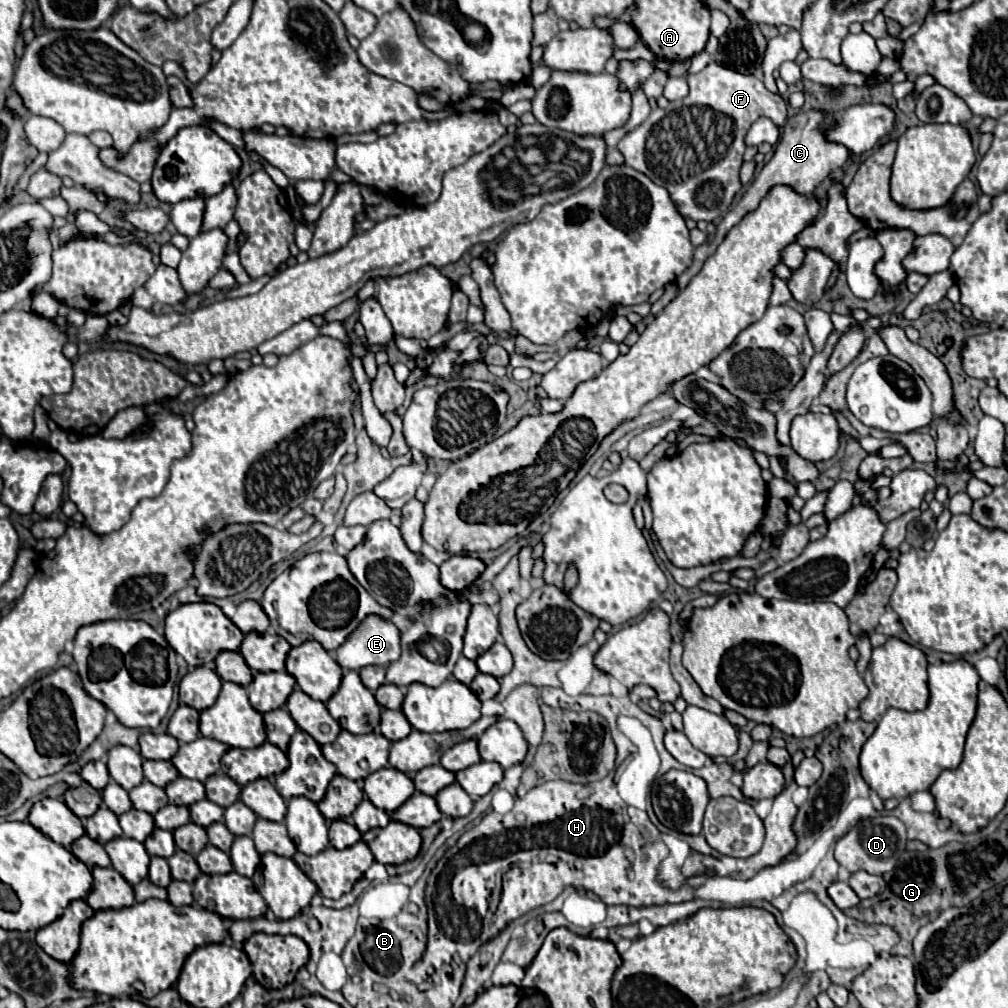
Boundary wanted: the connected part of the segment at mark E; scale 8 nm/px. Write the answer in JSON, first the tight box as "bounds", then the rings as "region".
{"bounds":[338,615,402,671],"region":[[[370,615],[360,627],[338,647],[338,663],[344,669],[358,671],[366,665],[388,665],[398,661],[402,653],[400,631],[394,623]]]}

